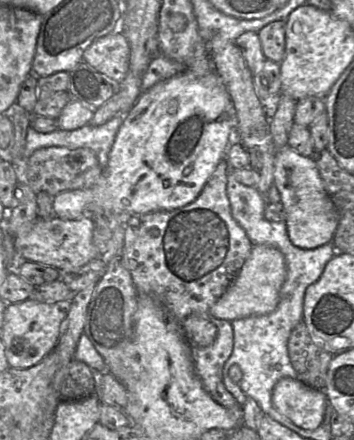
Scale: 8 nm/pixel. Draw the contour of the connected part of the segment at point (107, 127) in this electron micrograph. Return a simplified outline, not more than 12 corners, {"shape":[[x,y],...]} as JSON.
{"shape":[[127,113],[99,126],[88,123],[74,130],[50,133],[30,126],[27,159],[44,147],[88,148],[100,166],[107,165],[117,131]]}

